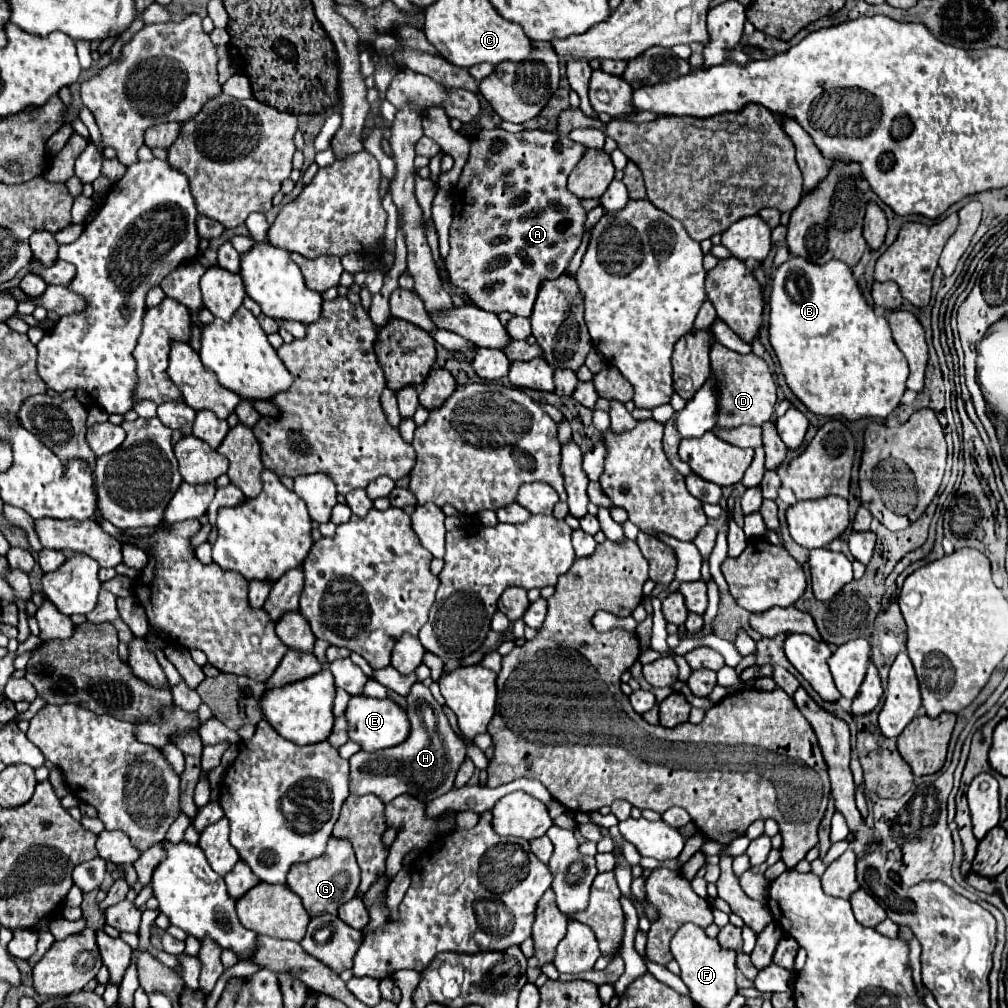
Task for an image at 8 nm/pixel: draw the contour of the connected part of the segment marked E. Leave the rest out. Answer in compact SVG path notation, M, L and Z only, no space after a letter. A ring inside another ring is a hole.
M356 695L350 699L346 715L350 725L350 739L358 741L364 751L396 747L410 735L410 721L406 711L400 705L396 705L392 699L372 699L372 697Z

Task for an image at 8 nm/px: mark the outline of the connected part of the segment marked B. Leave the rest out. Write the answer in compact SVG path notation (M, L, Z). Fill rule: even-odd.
M790 257L774 271L770 295L770 343L780 361L782 375L792 393L816 415L856 421L864 417L886 419L906 391L908 363L892 339L886 317L878 317L862 297L850 267L842 261L814 265Z

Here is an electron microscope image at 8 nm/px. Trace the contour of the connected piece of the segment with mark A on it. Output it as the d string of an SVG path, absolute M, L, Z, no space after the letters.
M504 129L482 131L472 137L470 157L452 189L454 219L450 225L450 253L446 271L450 281L478 307L490 313L508 311L518 317L530 317L538 287L544 281L558 279L584 237L586 209L580 199L566 189L566 179L582 159L586 147L566 135L548 131L508 133Z

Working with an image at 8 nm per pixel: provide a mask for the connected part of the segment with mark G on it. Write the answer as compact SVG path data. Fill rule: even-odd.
M334 837L328 841L324 855L320 855L318 859L312 859L308 863L294 865L286 879L288 889L294 891L302 899L302 905L310 917L316 917L322 913L336 915L338 907L342 903L348 903L356 895L358 883L360 883L360 867L356 863L350 843L344 839L334 839Z

